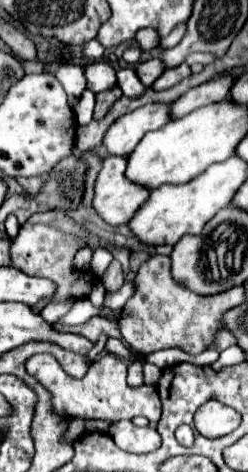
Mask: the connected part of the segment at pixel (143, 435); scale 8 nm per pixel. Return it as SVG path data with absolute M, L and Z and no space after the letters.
M130 421L114 423L108 431L120 449L132 453L150 453L160 447L160 435L150 427L136 427Z

